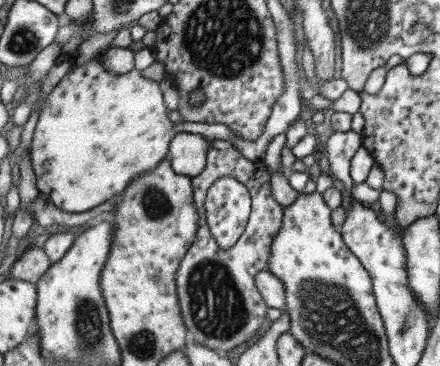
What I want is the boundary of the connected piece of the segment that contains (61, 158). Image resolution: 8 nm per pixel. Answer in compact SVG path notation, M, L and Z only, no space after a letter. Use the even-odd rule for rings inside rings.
M99 54L81 66L73 64L45 96L43 104L39 100L45 77L25 88L24 102L31 109L37 104L41 106L29 155L38 190L41 197L49 198L58 209L68 213L89 211L123 193L135 178L155 171L163 160L169 158L169 144L177 134L175 123L169 119L159 81L141 75L141 71L134 68L125 74L107 71L101 58L102 54Z

